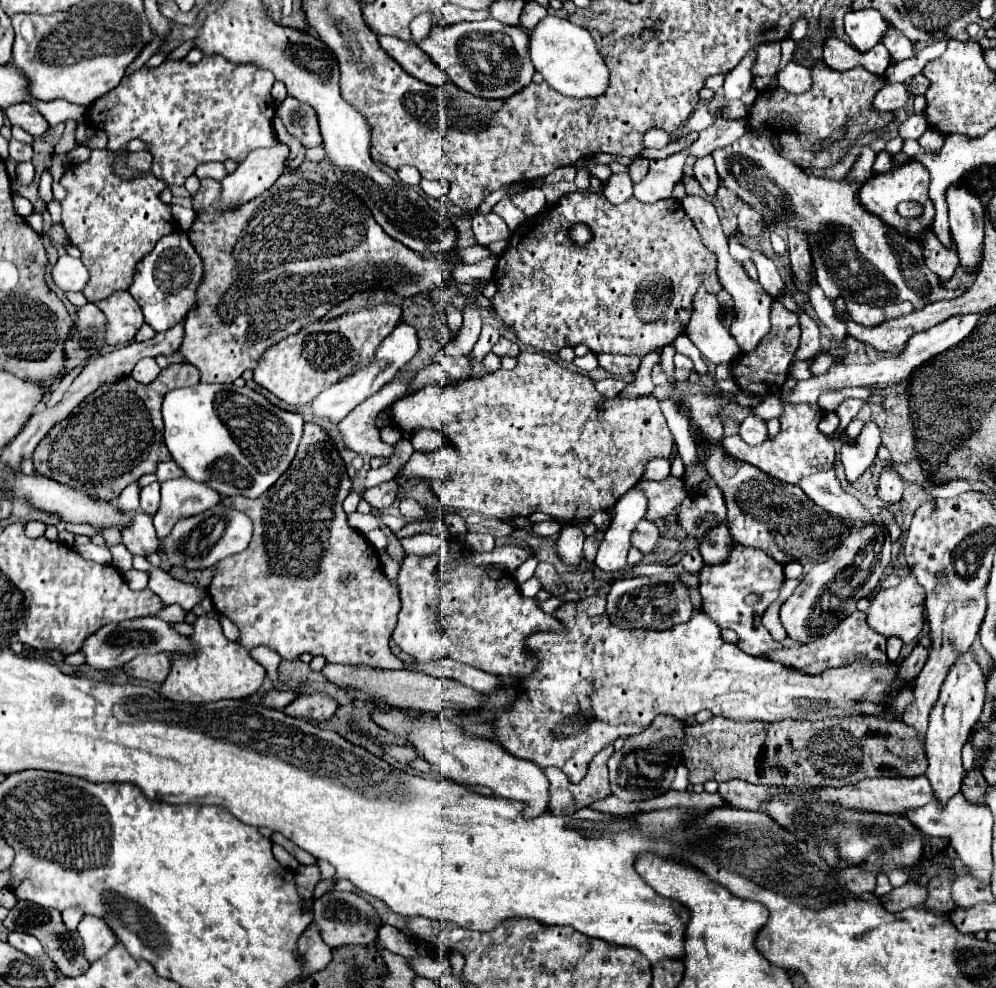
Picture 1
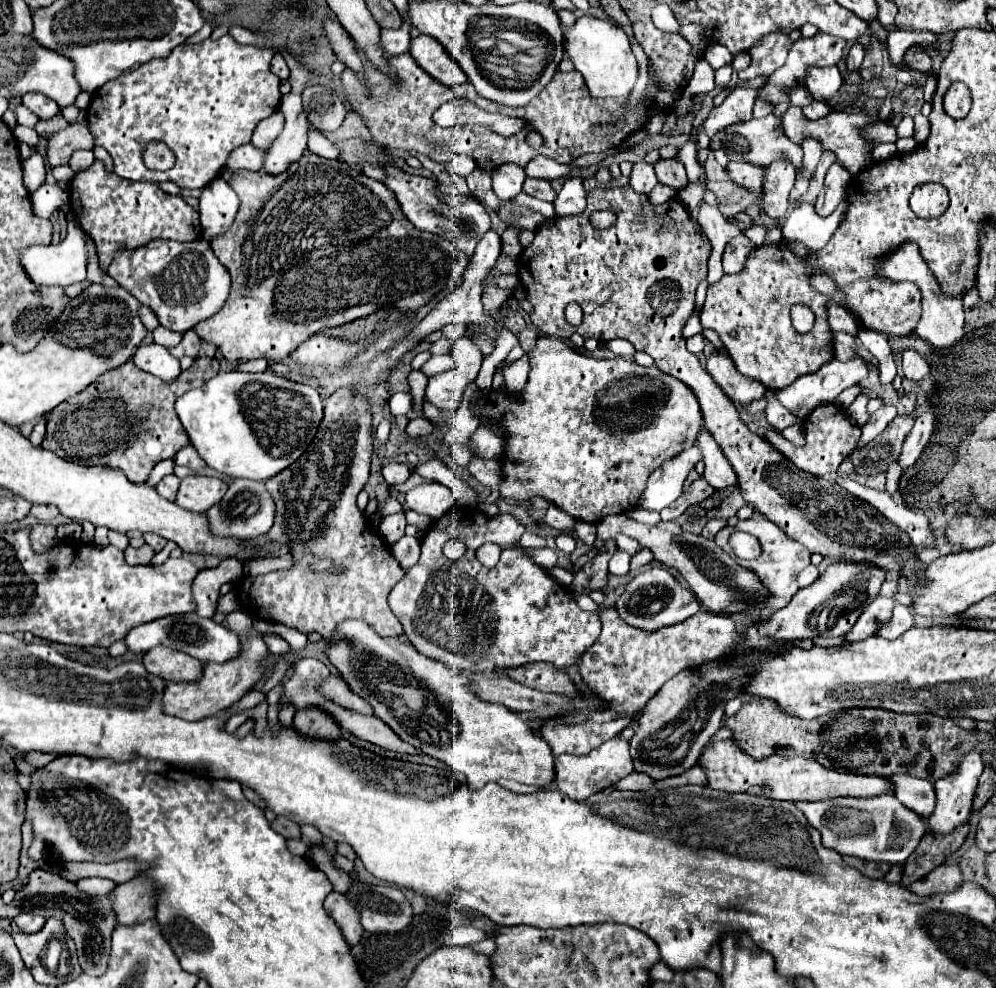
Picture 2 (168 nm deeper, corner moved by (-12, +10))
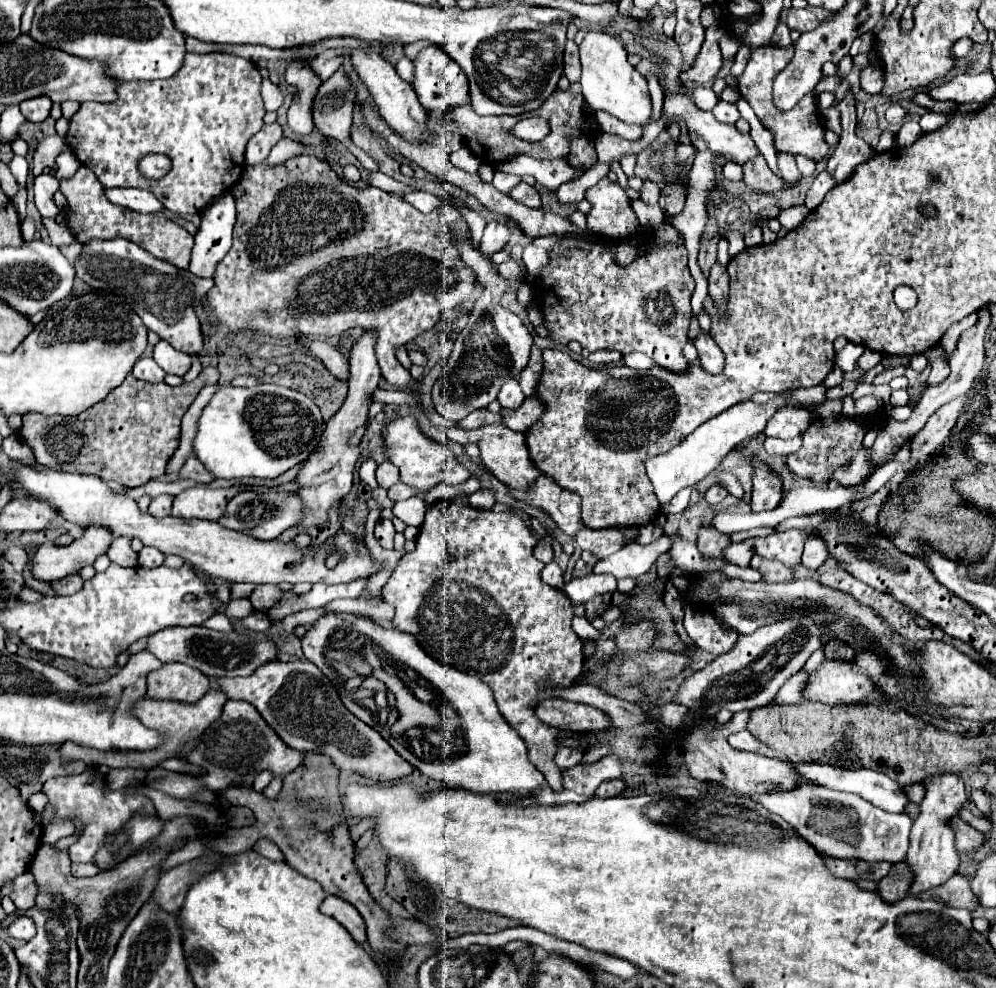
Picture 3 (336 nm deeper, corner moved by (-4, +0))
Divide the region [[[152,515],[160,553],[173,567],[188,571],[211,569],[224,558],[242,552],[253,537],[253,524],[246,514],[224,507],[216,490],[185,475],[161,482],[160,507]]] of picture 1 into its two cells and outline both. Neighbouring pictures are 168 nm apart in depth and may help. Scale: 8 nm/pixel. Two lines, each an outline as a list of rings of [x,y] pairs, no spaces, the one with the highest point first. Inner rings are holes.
[[[185,475],[161,482],[160,507],[152,514],[159,541],[170,533],[175,522],[206,512],[218,503],[221,496],[216,490]]]
[[[218,503],[206,512],[175,522],[170,533],[160,542],[160,553],[168,558],[173,567],[188,571],[211,569],[224,558],[242,552],[252,537],[253,524],[250,518],[241,511]]]

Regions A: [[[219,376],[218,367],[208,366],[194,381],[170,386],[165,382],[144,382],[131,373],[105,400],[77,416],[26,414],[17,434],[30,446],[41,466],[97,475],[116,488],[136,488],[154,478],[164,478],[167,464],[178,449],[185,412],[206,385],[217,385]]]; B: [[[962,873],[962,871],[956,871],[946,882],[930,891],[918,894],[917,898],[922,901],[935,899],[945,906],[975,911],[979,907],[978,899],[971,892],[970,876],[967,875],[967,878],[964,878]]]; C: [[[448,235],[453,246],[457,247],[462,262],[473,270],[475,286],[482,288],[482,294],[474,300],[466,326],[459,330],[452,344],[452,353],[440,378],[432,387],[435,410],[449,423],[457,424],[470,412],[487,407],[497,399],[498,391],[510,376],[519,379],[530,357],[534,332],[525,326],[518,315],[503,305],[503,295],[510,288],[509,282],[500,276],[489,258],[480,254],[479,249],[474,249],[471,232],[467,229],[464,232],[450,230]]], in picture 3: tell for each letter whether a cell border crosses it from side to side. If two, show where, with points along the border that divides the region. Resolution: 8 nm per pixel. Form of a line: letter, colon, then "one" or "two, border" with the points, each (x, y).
A: one
B: one
C: one

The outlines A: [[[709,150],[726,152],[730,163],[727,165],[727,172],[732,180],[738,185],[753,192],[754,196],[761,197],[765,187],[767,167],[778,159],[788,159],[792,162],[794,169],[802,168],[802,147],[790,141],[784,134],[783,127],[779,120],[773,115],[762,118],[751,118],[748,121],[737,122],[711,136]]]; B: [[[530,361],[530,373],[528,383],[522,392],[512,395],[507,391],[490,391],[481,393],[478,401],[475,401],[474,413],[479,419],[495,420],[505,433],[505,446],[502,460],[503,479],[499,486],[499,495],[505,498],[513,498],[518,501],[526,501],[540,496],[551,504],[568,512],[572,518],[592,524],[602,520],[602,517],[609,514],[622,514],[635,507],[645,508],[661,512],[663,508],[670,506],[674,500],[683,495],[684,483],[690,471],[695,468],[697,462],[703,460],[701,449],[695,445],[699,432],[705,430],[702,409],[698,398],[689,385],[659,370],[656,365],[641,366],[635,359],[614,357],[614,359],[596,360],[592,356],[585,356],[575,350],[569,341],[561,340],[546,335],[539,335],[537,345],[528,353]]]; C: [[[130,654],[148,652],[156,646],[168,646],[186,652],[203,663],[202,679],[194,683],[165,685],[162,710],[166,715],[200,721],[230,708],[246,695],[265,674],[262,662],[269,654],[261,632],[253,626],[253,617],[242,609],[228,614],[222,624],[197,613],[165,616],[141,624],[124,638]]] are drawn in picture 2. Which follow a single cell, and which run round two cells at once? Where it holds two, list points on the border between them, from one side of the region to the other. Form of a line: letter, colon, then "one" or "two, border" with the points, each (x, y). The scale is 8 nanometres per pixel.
A: two, border (730, 161), (749, 160), (752, 163), (763, 164), (766, 167)
B: two, border (695, 445), (691, 445), (665, 459), (649, 474), (637, 506)
C: two, border (223, 622), (237, 634), (240, 653), (222, 663), (208, 661), (203, 664)

